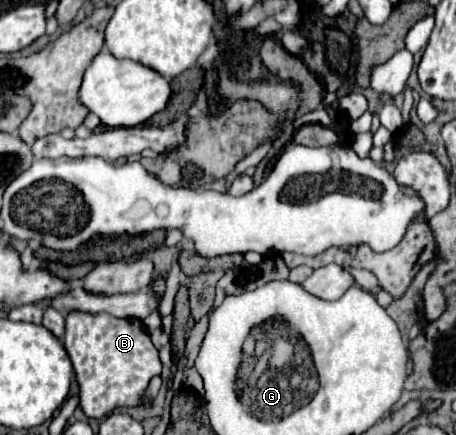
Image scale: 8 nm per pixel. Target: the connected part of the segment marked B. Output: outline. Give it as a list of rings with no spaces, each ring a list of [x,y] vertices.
[[[80,313],[66,315],[64,349],[74,365],[80,383],[80,407],[88,417],[104,419],[114,407],[134,407],[140,403],[148,381],[160,375],[162,363],[158,349],[138,319],[116,319],[108,313]]]

